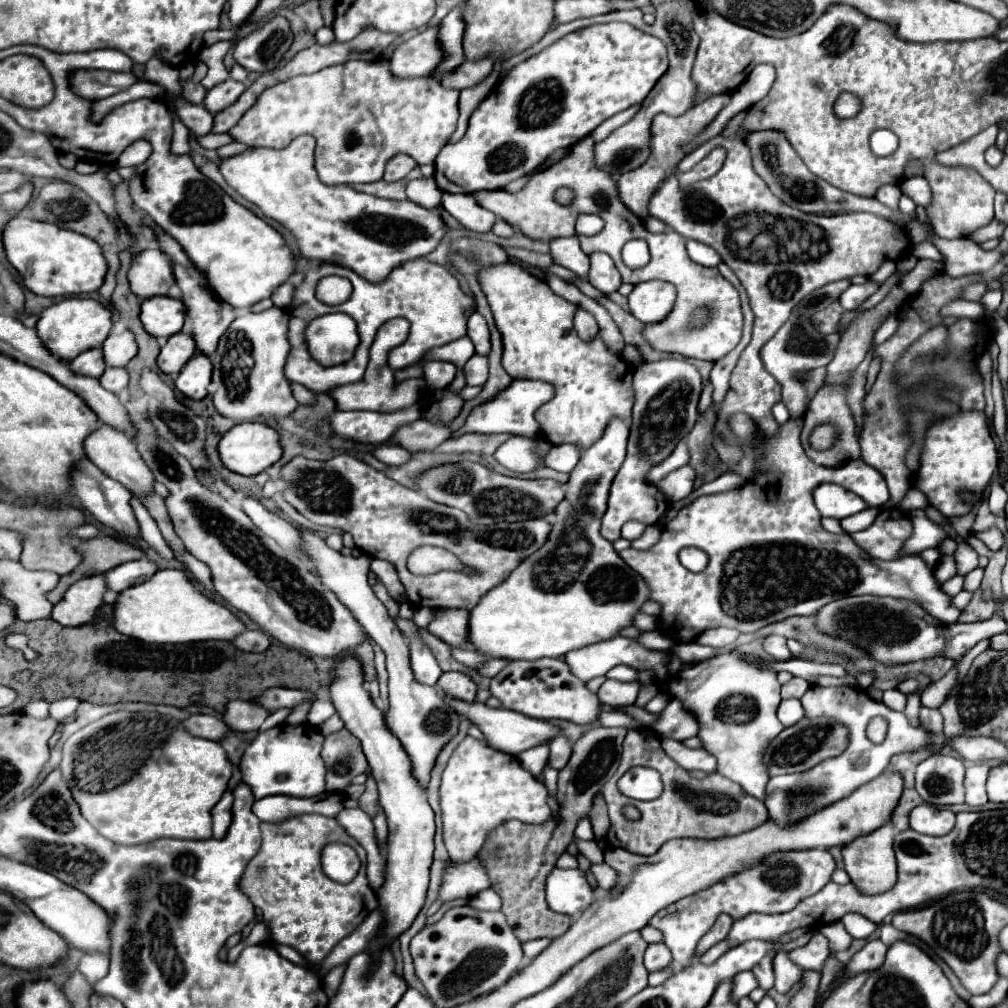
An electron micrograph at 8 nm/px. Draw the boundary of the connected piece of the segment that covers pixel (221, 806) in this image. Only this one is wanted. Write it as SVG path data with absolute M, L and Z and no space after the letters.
M224 792L222 800L212 808L212 820L214 820L214 838L224 838L230 824L232 824L232 792Z

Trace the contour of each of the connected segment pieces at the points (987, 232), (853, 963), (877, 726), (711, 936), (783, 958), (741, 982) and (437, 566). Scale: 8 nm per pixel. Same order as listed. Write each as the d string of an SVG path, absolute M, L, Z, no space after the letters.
M994 218L988 226L978 228L978 230L972 232L968 238L970 238L972 242L986 242L986 240L990 240L990 238L1000 238L1002 232L1004 232L1004 228L1006 228L1006 224L1004 224L1004 222L998 222L998 220Z
M868 940L868 944L854 954L854 958L850 960L850 964L846 966L852 974L856 972L864 972L864 970L876 970L886 956L888 946L882 940Z
M874 718L872 722L869 722L866 734L868 738L875 743L883 742L888 729L888 722L884 718Z
M719 916L711 930L698 942L695 958L699 958L708 948L724 940L730 931L732 922L730 916Z
M778 952L776 954L776 964L774 964L774 974L776 974L776 990L780 994L786 994L794 984L798 984L802 980L804 968L794 964L788 958L788 952Z
M742 972L740 976L734 976L734 980L736 980L736 992L734 992L736 1000L740 1000L742 996L746 996L754 988L758 988L758 980L756 980L756 976L752 972Z
M420 546L408 556L408 570L420 576L436 574L440 570L458 570L458 572L462 570L464 572L464 564L456 556L452 556L452 552L444 548Z

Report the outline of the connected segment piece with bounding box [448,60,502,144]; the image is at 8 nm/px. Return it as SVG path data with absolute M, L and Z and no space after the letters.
M500 60L494 64L494 70L482 80L482 82L478 82L476 86L472 86L472 88L464 88L462 92L460 92L460 118L458 118L458 128L456 128L456 132L450 136L450 144L452 142L456 142L456 140L460 140L462 136L464 136L464 132L466 132L466 126L468 126L468 118L470 118L470 114L474 112L474 108L476 108L476 104L484 98L484 96L488 96L488 92L492 92L492 88L496 86L496 82L498 82L498 76L500 76Z

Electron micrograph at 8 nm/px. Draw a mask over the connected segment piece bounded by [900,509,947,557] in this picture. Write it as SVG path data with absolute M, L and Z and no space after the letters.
M917 509L910 513L913 533L904 543L900 556L909 555L908 553L920 553L925 549L936 547L947 537L946 532L934 524L925 514L924 510Z

